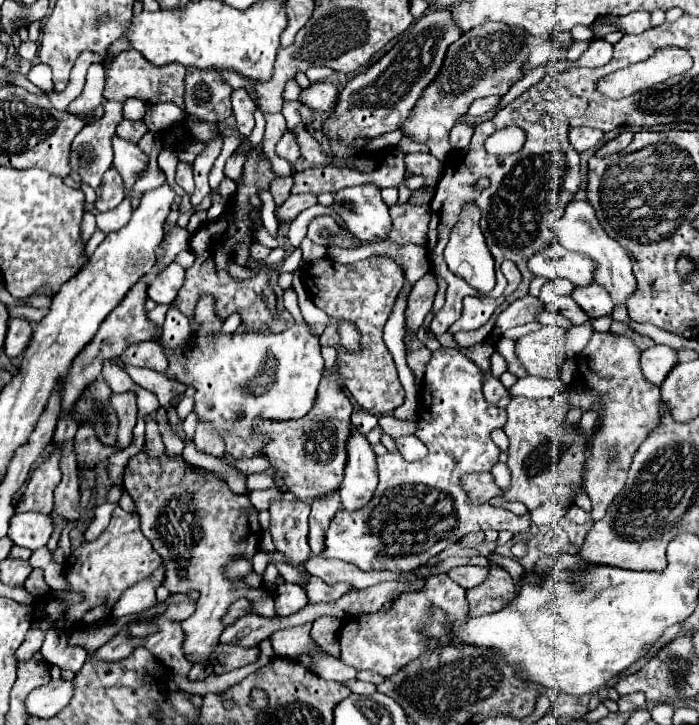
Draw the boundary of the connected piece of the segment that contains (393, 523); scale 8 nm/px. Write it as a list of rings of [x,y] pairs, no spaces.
[[[439,347],[425,371],[425,379],[421,385],[421,399],[419,399],[419,411],[417,411],[417,439],[423,441],[423,445],[429,449],[427,457],[421,461],[405,461],[399,453],[387,453],[383,457],[377,457],[379,467],[379,485],[375,489],[373,501],[365,505],[365,509],[359,509],[357,513],[345,513],[339,511],[327,531],[325,539],[325,557],[341,559],[347,563],[357,565],[363,571],[415,571],[421,565],[427,565],[435,555],[439,555],[447,545],[463,539],[469,533],[477,531],[511,531],[511,533],[523,533],[531,527],[529,513],[527,515],[513,515],[505,509],[495,509],[489,503],[483,505],[469,505],[467,495],[463,493],[459,479],[465,473],[483,473],[491,471],[491,467],[497,463],[501,451],[491,441],[491,431],[497,427],[503,427],[507,421],[505,409],[499,409],[485,401],[483,393],[483,375],[481,369],[473,361],[469,361],[463,353]]]

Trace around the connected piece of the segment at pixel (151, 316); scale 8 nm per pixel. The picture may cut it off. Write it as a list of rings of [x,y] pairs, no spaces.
[[[158,304],[153,311],[149,311],[149,313],[147,313],[147,319],[149,319],[157,329],[163,329],[167,310],[168,305]]]

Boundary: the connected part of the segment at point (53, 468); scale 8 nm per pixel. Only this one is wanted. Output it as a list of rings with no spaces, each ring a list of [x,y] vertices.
[[[55,449],[55,453],[49,455],[49,459],[31,473],[31,479],[21,499],[15,503],[15,513],[25,513],[25,511],[51,513],[53,511],[53,491],[61,481],[59,457],[61,457],[61,451]]]

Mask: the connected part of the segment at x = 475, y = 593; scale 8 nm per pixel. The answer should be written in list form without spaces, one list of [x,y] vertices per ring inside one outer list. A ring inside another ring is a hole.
[[[503,567],[489,569],[485,585],[467,591],[469,617],[481,617],[505,609],[517,597],[517,585]]]

